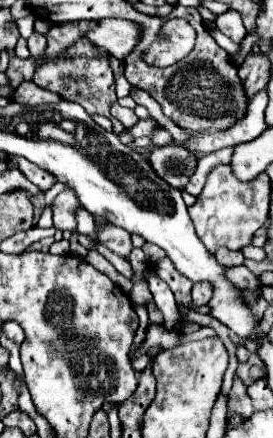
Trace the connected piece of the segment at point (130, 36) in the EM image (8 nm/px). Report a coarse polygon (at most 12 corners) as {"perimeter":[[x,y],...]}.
{"perimeter":[[101,19],[85,37],[115,59],[139,43],[139,25]]}

